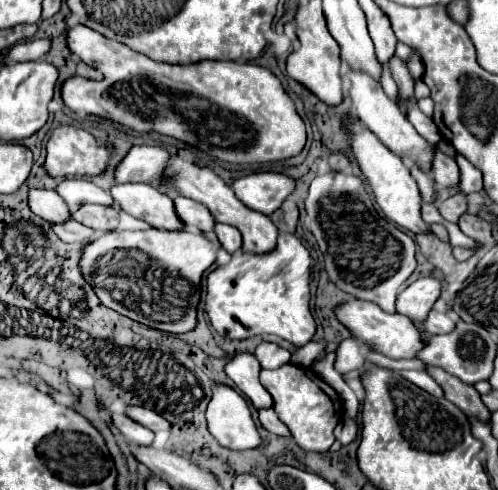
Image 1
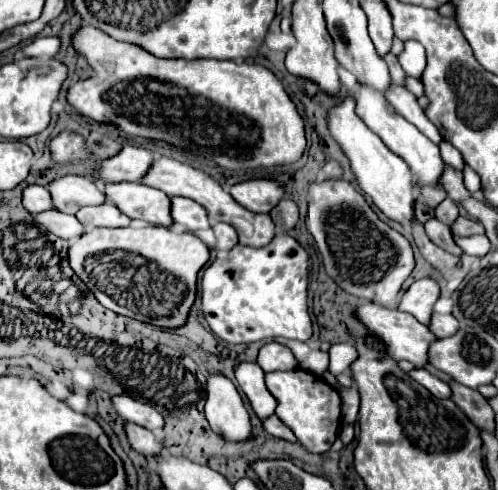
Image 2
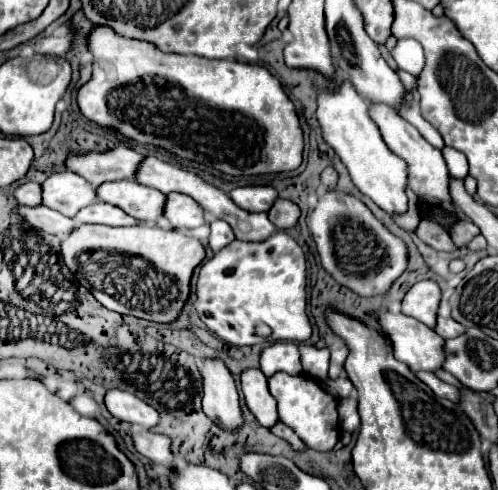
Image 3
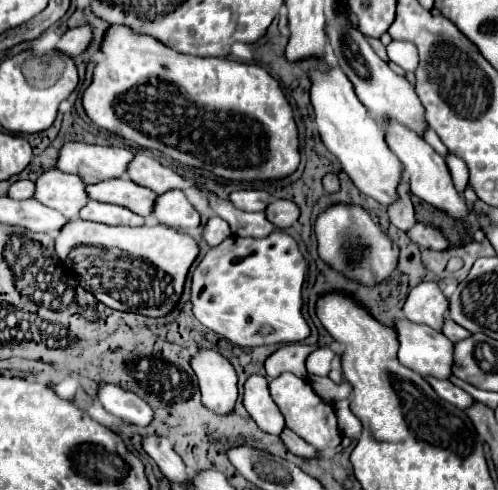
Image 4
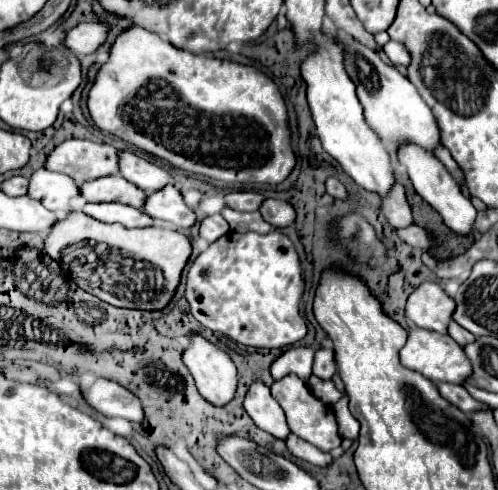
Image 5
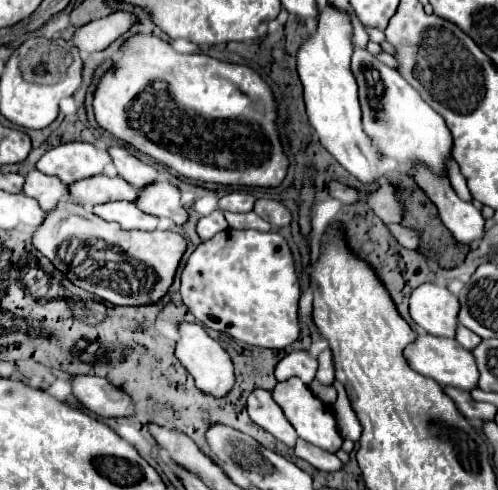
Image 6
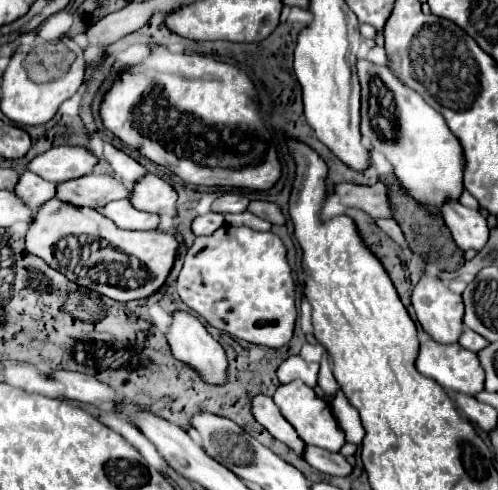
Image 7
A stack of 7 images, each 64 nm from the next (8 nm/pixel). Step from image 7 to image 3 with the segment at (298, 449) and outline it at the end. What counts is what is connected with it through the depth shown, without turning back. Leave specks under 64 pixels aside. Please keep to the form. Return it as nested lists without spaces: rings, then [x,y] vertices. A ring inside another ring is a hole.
[[[246,370],[240,376],[242,380],[242,394],[246,400],[248,410],[256,416],[260,426],[272,428],[278,424],[278,412],[276,412],[276,400],[268,392],[266,376],[260,370]]]

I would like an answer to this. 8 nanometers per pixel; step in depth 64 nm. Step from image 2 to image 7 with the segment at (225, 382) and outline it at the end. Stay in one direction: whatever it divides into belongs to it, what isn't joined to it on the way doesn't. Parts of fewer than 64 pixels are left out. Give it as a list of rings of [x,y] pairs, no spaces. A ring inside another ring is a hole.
[[[176,310],[172,314],[172,324],[168,328],[166,338],[168,338],[172,354],[178,360],[182,360],[188,366],[194,366],[200,372],[200,376],[204,380],[208,380],[210,384],[224,384],[224,380],[226,380],[226,366],[228,366],[224,348],[208,334],[206,326],[200,322],[198,316],[194,316],[188,310]]]

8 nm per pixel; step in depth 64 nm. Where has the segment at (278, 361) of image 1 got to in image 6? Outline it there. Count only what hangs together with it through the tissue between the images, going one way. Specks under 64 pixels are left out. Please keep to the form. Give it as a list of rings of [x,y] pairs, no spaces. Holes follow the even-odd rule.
[[[296,350],[296,352],[290,352],[286,354],[278,366],[276,366],[276,380],[278,382],[284,382],[292,376],[298,376],[300,380],[304,380],[304,384],[310,384],[316,376],[316,370],[318,370],[318,362],[314,358],[310,358],[306,352],[302,350]]]

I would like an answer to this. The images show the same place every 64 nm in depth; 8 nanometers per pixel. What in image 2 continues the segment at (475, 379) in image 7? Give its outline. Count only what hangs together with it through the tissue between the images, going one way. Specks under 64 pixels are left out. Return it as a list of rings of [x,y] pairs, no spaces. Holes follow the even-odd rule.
[[[366,302],[366,304],[360,304],[356,308],[356,314],[358,318],[362,320],[362,324],[374,334],[378,336],[384,344],[386,344],[386,352],[394,358],[394,360],[408,360],[412,362],[416,368],[420,366],[426,366],[430,364],[428,360],[428,348],[432,344],[432,340],[438,340],[436,336],[432,336],[430,328],[420,324],[416,318],[408,316],[406,312],[400,312],[400,310],[388,310],[384,306],[378,306],[378,304],[372,304],[372,302]]]

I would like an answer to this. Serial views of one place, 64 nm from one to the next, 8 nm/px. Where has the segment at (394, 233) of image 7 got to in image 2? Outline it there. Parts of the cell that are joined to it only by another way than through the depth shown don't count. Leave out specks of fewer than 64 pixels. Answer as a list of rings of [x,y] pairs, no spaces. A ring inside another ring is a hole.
[[[430,218],[430,220],[424,224],[424,230],[426,230],[428,238],[430,238],[436,246],[440,246],[442,250],[446,250],[446,252],[450,252],[450,254],[456,254],[456,256],[462,254],[462,250],[456,246],[456,242],[454,242],[454,238],[452,238],[448,226],[442,224],[440,220]]]

